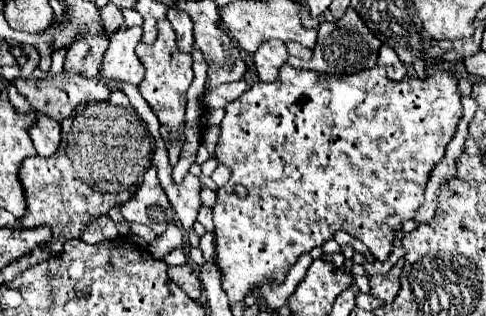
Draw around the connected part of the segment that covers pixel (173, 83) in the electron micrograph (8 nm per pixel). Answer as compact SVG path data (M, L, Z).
M168 20L158 24L158 38L156 38L156 42L152 46L138 44L136 56L140 58L142 66L146 68L146 78L142 80L138 90L140 90L142 98L150 104L152 112L160 120L160 134L162 134L162 140L166 144L166 148L168 148L170 164L174 166L178 162L178 158L180 158L180 148L182 148L182 140L184 140L186 92L188 92L188 88L192 84L192 78L194 78L192 56L178 50L174 28L172 28L172 24Z

